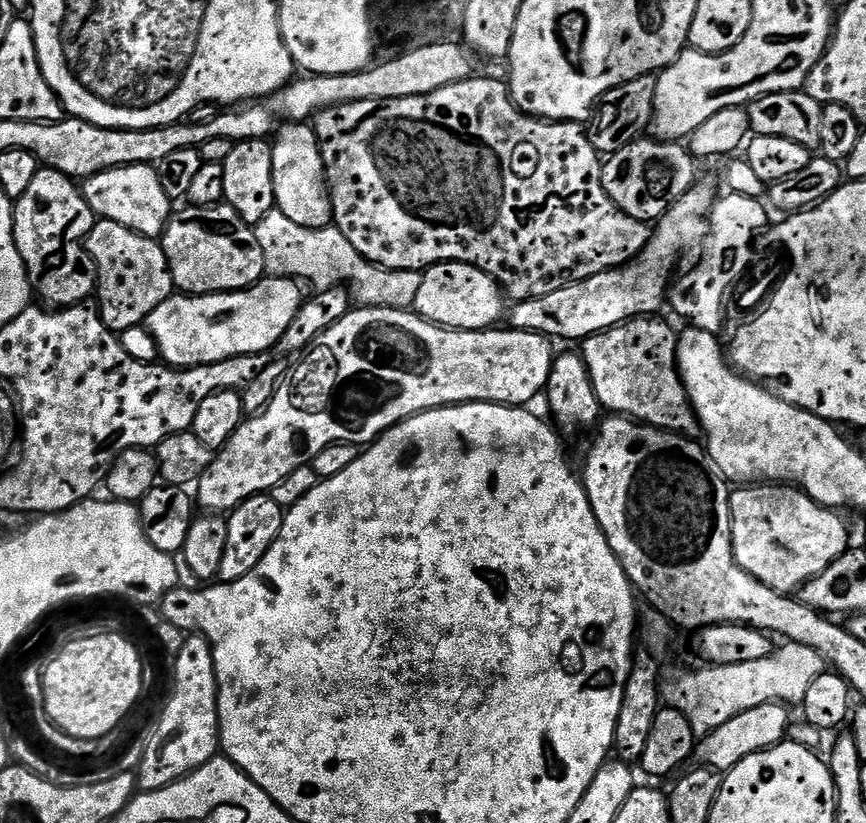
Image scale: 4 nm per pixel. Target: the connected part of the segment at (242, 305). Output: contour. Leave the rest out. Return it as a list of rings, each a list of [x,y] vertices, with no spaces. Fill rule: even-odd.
[[[265,278],[259,280],[256,284],[251,284],[248,288],[240,288],[236,292],[207,292],[205,296],[173,294],[168,297],[166,302],[159,304],[158,307],[150,313],[146,321],[146,327],[148,331],[152,333],[152,337],[156,339],[156,347],[159,355],[162,357],[163,363],[176,368],[196,368],[199,364],[213,364],[214,362],[229,360],[232,356],[268,352],[279,345],[280,339],[286,334],[286,326],[290,326],[290,322],[294,322],[294,318],[298,314],[298,310],[302,303],[302,295],[300,296],[299,286],[301,287],[301,285],[292,278]]]

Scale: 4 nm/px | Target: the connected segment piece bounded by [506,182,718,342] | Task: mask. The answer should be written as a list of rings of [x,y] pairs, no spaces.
[[[703,182],[693,184],[689,192],[682,194],[682,198],[678,198],[678,202],[674,202],[672,209],[660,217],[654,231],[648,237],[648,245],[638,253],[635,260],[622,265],[621,268],[612,268],[608,272],[594,274],[589,280],[580,280],[577,284],[562,286],[562,290],[554,290],[554,294],[546,294],[538,298],[513,303],[506,316],[507,323],[520,332],[537,332],[543,336],[555,338],[557,341],[560,339],[583,342],[595,332],[605,332],[607,328],[613,328],[616,324],[623,324],[625,320],[648,318],[659,313],[656,311],[663,306],[664,296],[666,300],[666,293],[670,288],[668,271],[671,270],[676,255],[687,246],[688,239],[695,232],[703,233],[705,231],[706,221],[712,215],[712,207],[715,206],[717,199],[718,192],[715,192],[710,185],[703,184]]]

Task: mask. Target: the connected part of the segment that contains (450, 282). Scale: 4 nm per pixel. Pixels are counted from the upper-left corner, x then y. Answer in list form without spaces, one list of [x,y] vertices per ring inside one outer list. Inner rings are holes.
[[[449,262],[447,264],[434,264],[423,273],[414,311],[423,320],[431,320],[432,323],[441,324],[444,328],[460,328],[464,332],[482,332],[485,328],[491,328],[501,323],[506,312],[504,300],[506,301],[505,293],[491,276],[469,264]]]

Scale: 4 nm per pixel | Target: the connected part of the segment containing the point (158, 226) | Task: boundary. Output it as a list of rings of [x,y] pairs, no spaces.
[[[150,164],[122,166],[94,174],[83,181],[82,191],[92,211],[102,220],[113,220],[143,236],[160,238],[174,211],[155,167]]]

